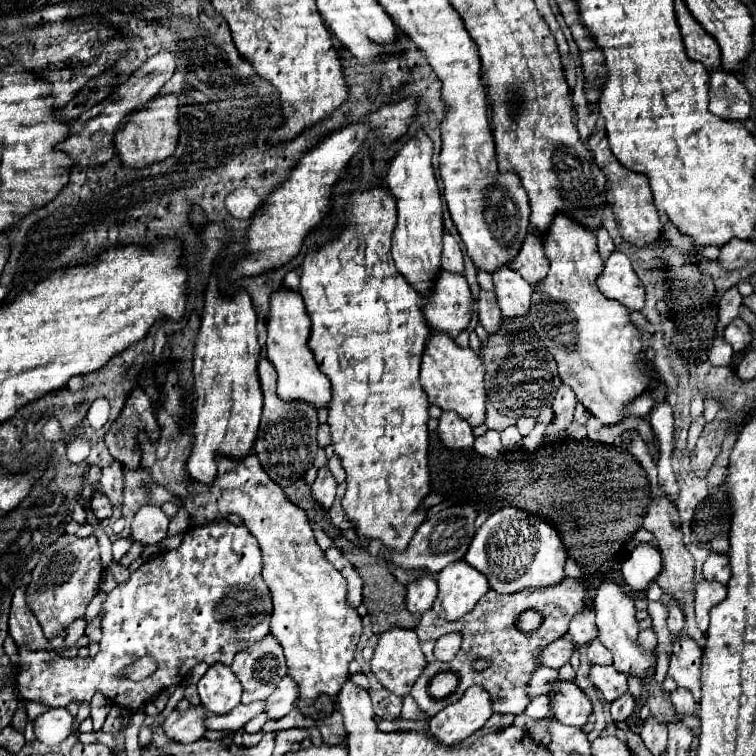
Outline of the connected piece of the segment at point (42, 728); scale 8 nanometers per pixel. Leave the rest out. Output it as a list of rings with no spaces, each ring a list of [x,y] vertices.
[[[47,709],[43,715],[35,719],[33,729],[35,729],[35,737],[41,743],[55,747],[69,737],[71,725],[73,725],[73,717],[67,709]]]

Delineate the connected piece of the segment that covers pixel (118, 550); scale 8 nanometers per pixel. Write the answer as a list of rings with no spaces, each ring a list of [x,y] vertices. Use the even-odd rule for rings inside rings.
[[[131,537],[128,538],[117,538],[112,542],[112,554],[113,560],[119,562],[122,556],[129,550],[129,547],[133,544]]]

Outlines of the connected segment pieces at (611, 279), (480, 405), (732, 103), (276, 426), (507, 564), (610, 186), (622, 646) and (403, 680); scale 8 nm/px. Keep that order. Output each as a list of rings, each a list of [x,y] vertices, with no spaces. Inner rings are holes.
[[[621,251],[609,255],[597,285],[605,297],[619,301],[629,311],[641,311],[645,307],[645,287],[633,271],[627,255]]]
[[[433,331],[423,353],[421,363],[421,385],[429,397],[429,401],[443,411],[455,411],[461,419],[465,419],[471,427],[485,423],[485,367],[481,357],[469,347],[459,347],[445,333]]]
[[[717,71],[711,75],[709,111],[723,121],[747,121],[751,117],[753,99],[745,85],[731,73]]]
[[[267,359],[259,363],[259,381],[265,405],[259,435],[255,441],[255,455],[267,475],[285,489],[293,481],[303,479],[305,473],[313,467],[313,459],[317,453],[317,409],[307,403],[281,401],[275,393],[275,369]]]
[[[503,507],[495,511],[479,527],[465,555],[465,561],[481,571],[491,589],[497,593],[517,593],[529,587],[559,585],[567,577],[567,559],[569,555],[557,529],[549,521],[541,521],[537,515],[529,515],[517,507]]]
[[[599,131],[589,139],[589,149],[593,153],[595,163],[601,167],[601,171],[607,177],[607,201],[613,209],[613,215],[615,215],[621,237],[625,241],[637,245],[637,247],[647,247],[647,245],[659,241],[661,233],[663,233],[663,223],[661,223],[661,217],[659,217],[659,213],[653,205],[653,193],[651,193],[647,177],[643,173],[635,173],[635,171],[623,167],[613,157],[613,153],[609,149],[609,143],[605,139],[605,131]]]
[[[605,581],[593,599],[593,609],[597,613],[597,627],[599,627],[599,641],[613,653],[613,667],[619,673],[635,675],[639,679],[647,677],[647,671],[655,667],[655,655],[651,651],[641,649],[637,643],[639,625],[637,625],[637,611],[633,605],[631,595],[623,593],[621,587],[613,581]]]
[[[393,627],[379,635],[379,643],[377,643],[375,655],[371,659],[371,671],[393,695],[407,697],[409,689],[413,687],[413,681],[417,681],[417,677],[421,675],[425,665],[427,665],[427,657],[423,655],[423,651],[419,647],[419,637],[413,629]]]

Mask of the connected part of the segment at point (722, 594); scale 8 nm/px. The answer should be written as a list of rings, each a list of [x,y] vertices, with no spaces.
[[[699,581],[695,589],[695,615],[697,625],[705,633],[709,627],[709,611],[727,597],[727,587],[717,581]]]

